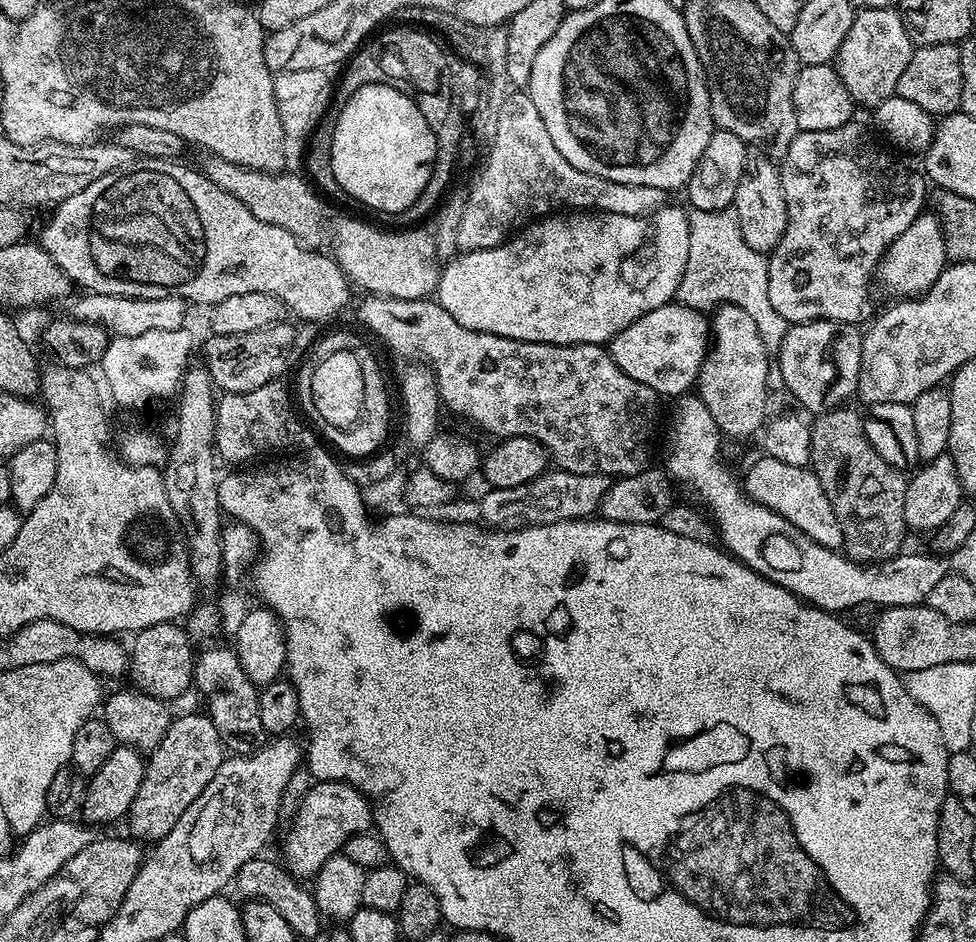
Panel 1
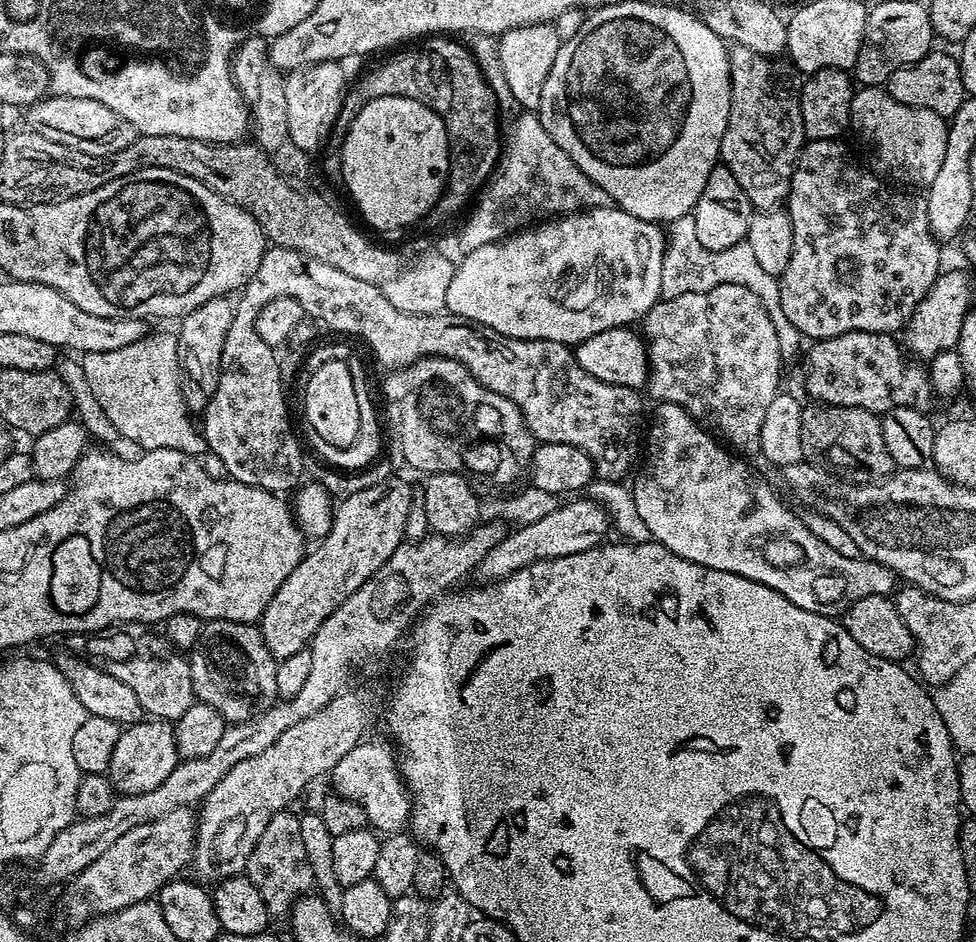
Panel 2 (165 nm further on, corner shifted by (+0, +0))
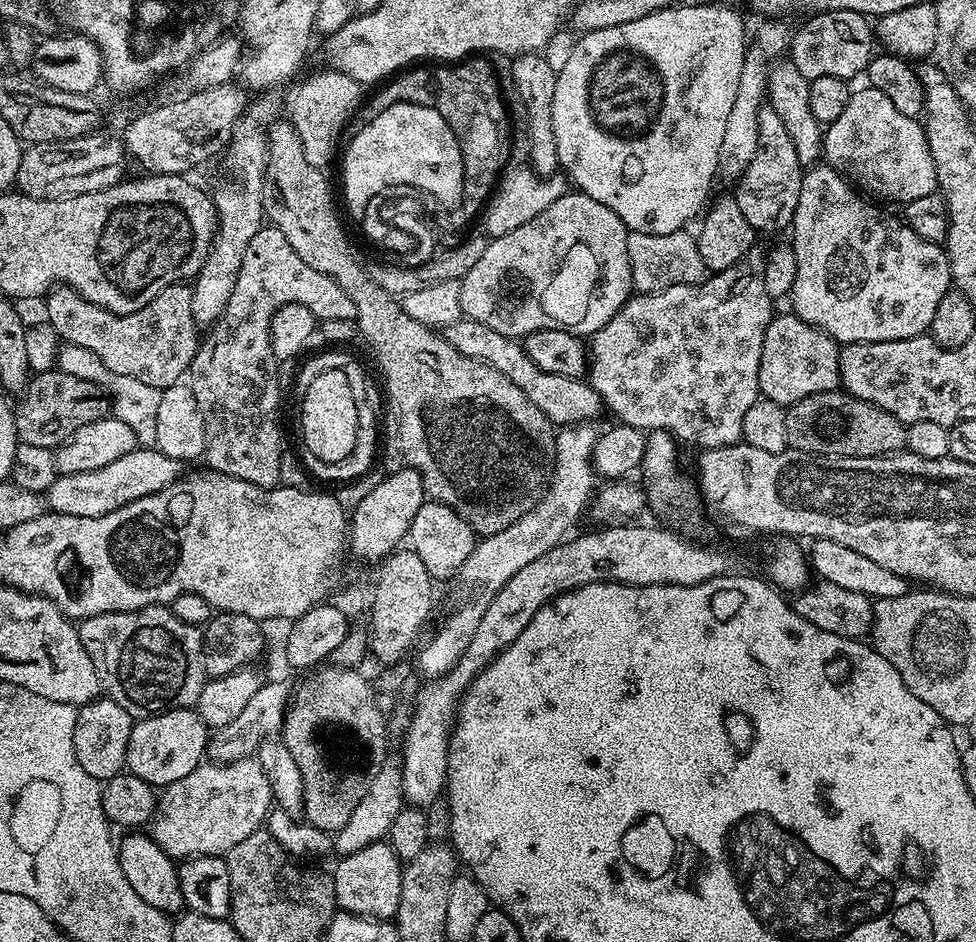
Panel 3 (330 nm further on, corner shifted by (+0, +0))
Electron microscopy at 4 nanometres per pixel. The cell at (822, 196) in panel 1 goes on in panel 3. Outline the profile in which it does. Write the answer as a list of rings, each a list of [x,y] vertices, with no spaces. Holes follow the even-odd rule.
[[[827,162],[811,165],[804,172],[798,210],[794,210],[790,225],[790,243],[794,258],[798,258],[798,274],[794,274],[790,293],[792,312],[833,336],[841,345],[925,335],[932,327],[938,302],[942,302],[954,284],[948,253],[937,241],[916,234],[899,215],[891,216],[879,208],[879,203],[863,198],[868,199]]]

